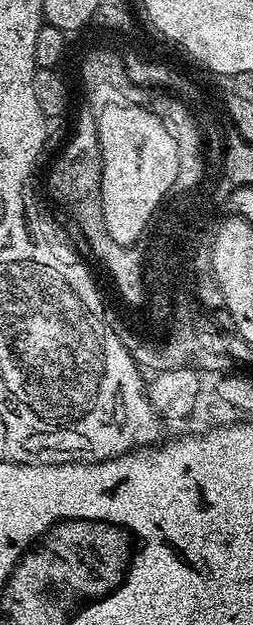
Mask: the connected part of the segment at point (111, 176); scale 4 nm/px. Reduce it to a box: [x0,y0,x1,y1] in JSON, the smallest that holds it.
[99,105,179,245]

